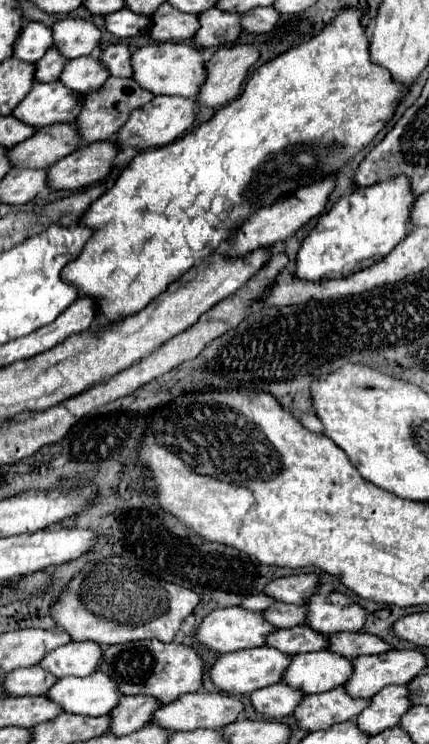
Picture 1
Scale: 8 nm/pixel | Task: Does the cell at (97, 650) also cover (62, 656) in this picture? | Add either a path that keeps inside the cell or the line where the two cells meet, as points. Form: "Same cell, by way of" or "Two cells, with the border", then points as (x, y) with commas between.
Same cell, by way of (79, 656)

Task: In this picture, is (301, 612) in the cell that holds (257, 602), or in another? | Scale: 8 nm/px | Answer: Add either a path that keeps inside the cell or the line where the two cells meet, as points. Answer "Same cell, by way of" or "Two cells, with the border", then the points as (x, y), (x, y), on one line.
Two cells, with the border (263, 612), (266, 611), (271, 605), (274, 605), (276, 601)

